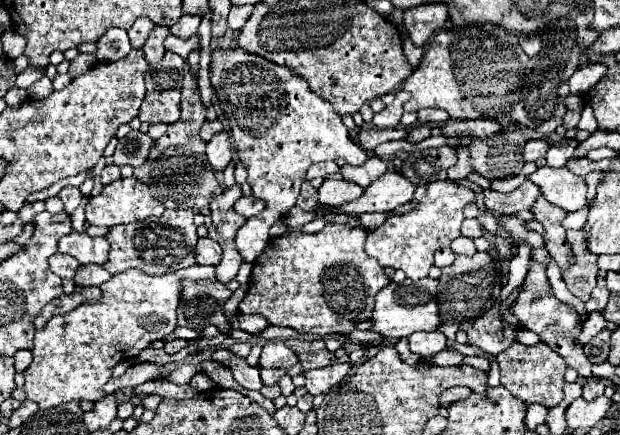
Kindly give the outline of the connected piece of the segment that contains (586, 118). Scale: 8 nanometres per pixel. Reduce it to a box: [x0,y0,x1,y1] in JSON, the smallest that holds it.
[577,107,597,133]

